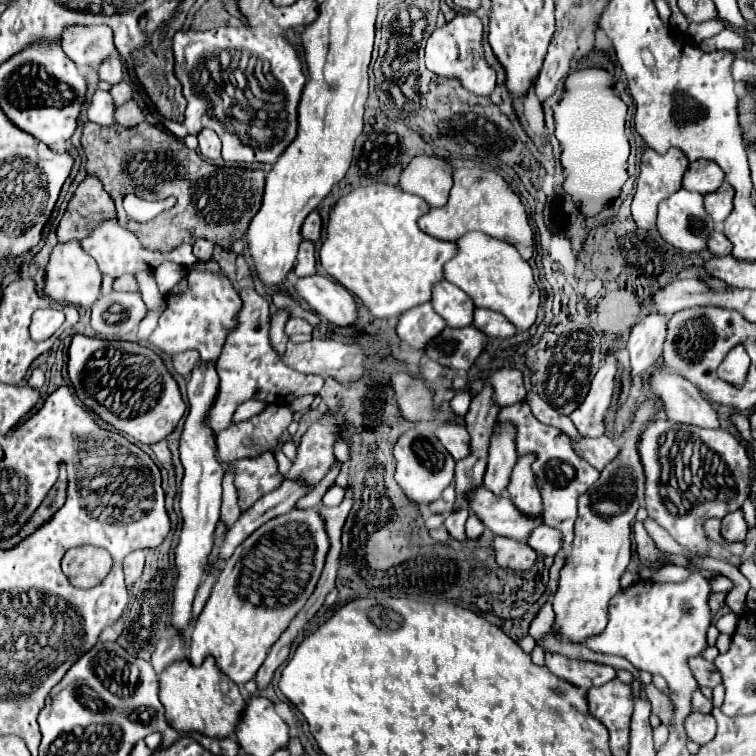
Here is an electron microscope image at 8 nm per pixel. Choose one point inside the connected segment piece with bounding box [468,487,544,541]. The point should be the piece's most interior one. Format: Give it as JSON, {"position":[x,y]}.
{"position":[498,513]}

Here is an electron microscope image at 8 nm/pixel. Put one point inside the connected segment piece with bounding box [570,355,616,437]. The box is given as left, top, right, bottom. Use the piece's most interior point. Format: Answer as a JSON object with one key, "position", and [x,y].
{"position":[588,418]}

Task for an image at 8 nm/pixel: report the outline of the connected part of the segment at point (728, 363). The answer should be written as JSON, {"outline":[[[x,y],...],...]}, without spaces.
{"outline":[[[743,344],[733,347],[718,367],[718,377],[730,381],[732,385],[741,387],[746,380],[750,358]]]}

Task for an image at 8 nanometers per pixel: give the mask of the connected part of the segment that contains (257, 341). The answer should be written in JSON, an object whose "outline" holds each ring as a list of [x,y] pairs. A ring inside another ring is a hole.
{"outline":[[[250,287],[240,289],[240,299],[242,299],[242,307],[236,315],[236,327],[228,333],[222,355],[216,361],[216,371],[220,375],[220,389],[218,389],[218,399],[214,403],[214,411],[210,411],[210,427],[214,427],[214,433],[230,427],[232,419],[230,415],[234,413],[234,407],[238,407],[238,403],[248,401],[248,399],[256,399],[256,401],[264,401],[270,405],[290,405],[294,399],[302,397],[302,395],[318,395],[318,391],[324,387],[324,377],[320,375],[304,375],[298,373],[294,369],[288,369],[276,355],[276,351],[270,347],[268,341],[268,331],[270,331],[270,303],[256,291]]]}

